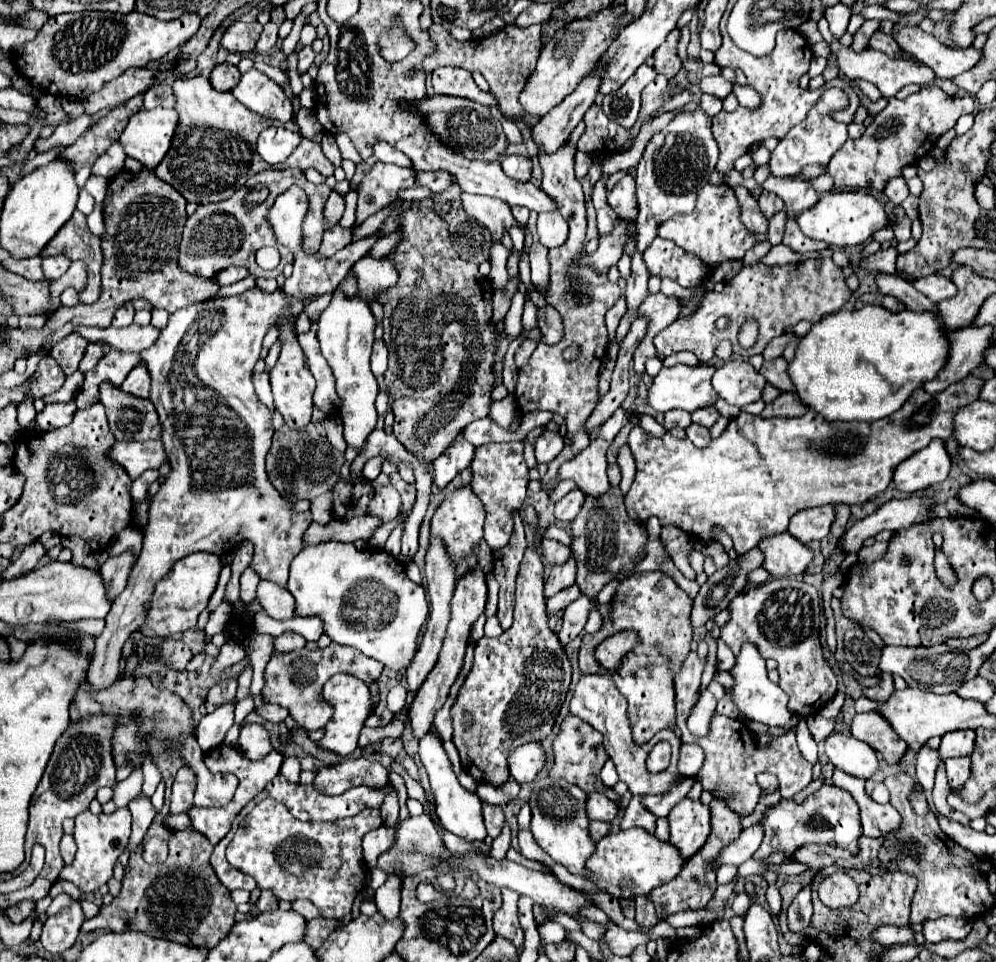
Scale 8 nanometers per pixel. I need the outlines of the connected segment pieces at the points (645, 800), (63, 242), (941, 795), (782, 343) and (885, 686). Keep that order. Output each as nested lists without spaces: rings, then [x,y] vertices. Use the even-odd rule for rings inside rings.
[[[682,779],[682,787],[674,787],[674,791],[670,791],[670,795],[646,795],[640,799],[640,803],[652,815],[666,817],[670,813],[670,809],[688,795],[690,787],[692,787],[692,779]]]
[[[74,211],[70,223],[58,231],[58,235],[44,247],[42,257],[48,255],[66,255],[68,259],[82,259],[88,265],[88,285],[82,291],[82,303],[94,303],[100,297],[100,265],[102,265],[102,249],[100,239],[88,231],[86,215]]]
[[[941,760],[936,772],[935,785],[932,790],[934,807],[940,815],[959,822],[965,826],[969,826],[970,818],[968,818],[962,812],[957,812],[948,804],[947,796],[949,793],[950,788],[946,776],[945,763],[943,760]]]
[[[784,333],[784,335],[780,335],[780,337],[772,339],[772,341],[766,345],[766,349],[764,349],[762,357],[764,357],[764,359],[780,357],[780,355],[782,355],[782,351],[784,351],[784,347],[786,347],[792,339],[794,339],[794,335],[792,335],[792,333]]]
[[[880,673],[880,683],[874,685],[874,687],[864,687],[862,689],[862,695],[868,697],[868,699],[878,699],[882,703],[882,699],[888,699],[890,697],[890,691],[894,691],[892,675]]]

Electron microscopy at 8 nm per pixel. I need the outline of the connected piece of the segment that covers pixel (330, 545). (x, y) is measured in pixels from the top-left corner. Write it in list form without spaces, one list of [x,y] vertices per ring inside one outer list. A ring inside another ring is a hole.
[[[326,541],[326,543],[318,543],[318,545],[310,545],[310,547],[304,547],[292,561],[290,565],[290,579],[288,579],[288,585],[286,589],[292,593],[292,597],[296,599],[296,609],[294,609],[294,615],[296,617],[318,617],[322,623],[324,623],[324,635],[330,637],[332,643],[338,643],[338,645],[348,645],[348,647],[354,647],[358,651],[362,651],[364,655],[384,663],[386,667],[394,669],[394,671],[400,671],[400,669],[406,669],[410,665],[410,659],[414,657],[414,651],[416,651],[416,639],[420,635],[420,629],[424,627],[426,619],[428,619],[428,601],[426,601],[426,591],[422,585],[416,585],[412,583],[408,577],[406,577],[406,571],[402,567],[402,563],[398,559],[394,559],[392,555],[388,555],[386,551],[358,551],[352,543],[338,543],[338,541]]]

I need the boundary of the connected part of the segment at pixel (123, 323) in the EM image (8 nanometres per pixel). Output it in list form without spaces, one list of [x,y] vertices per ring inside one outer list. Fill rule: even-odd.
[[[126,301],[118,307],[112,325],[114,327],[128,327],[128,325],[132,325],[132,317],[134,317],[134,305],[132,305],[132,301]]]

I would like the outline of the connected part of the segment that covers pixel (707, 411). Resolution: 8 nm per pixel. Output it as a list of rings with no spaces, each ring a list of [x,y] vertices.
[[[702,407],[692,413],[692,423],[698,423],[702,427],[712,427],[718,417],[720,417],[720,413],[714,407]]]

